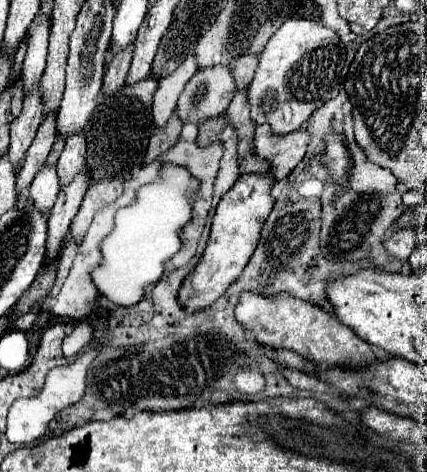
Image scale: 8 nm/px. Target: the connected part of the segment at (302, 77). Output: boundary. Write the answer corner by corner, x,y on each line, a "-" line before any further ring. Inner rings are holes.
307,18
285,20
259,54
255,78
247,88
251,120
255,124
269,124
271,134
275,136
285,136
299,130
313,110
337,96
343,62
345,46
331,28

